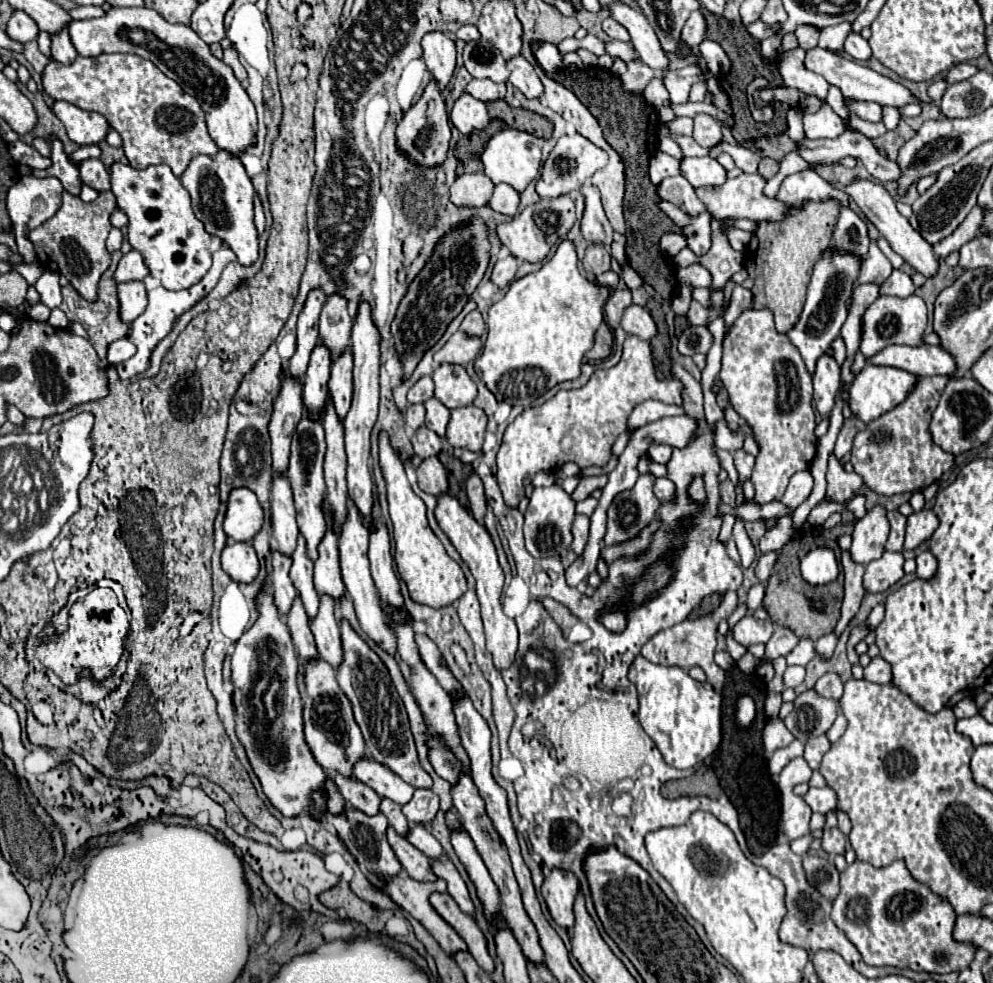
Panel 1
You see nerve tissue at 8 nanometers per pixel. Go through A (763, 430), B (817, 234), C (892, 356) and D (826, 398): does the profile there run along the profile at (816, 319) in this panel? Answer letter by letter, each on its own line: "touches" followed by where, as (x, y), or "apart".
A: touches (799, 353)
B: touches (807, 290)
C: apart
D: touches (816, 363)

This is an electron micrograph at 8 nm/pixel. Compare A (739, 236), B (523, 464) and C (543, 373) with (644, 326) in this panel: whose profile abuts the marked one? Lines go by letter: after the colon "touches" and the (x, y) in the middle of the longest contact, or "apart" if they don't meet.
A: apart
B: touches (639, 337)
C: apart

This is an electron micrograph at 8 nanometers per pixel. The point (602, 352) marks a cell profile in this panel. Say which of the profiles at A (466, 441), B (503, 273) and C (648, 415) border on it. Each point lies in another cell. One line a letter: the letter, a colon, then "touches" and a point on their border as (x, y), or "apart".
A: apart
B: apart
C: apart

